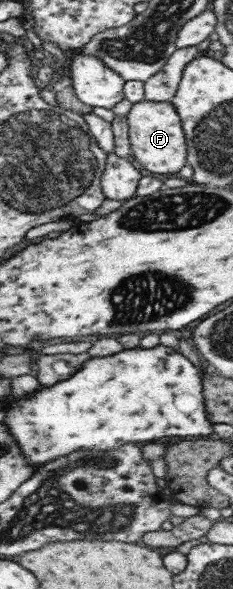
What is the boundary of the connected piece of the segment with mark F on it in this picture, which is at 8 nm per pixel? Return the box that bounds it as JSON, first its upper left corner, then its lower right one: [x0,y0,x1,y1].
[126,102,188,175]

